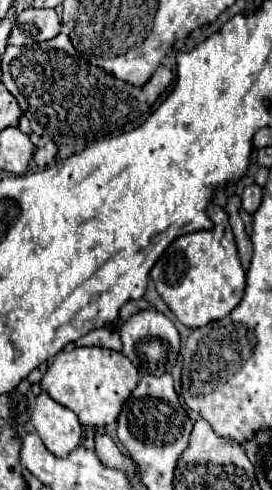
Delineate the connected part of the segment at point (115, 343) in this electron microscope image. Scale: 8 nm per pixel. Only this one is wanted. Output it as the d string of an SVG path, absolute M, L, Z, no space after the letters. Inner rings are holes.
M97 328L97 330L91 330L83 338L79 338L75 344L77 346L101 346L101 348L117 350L117 352L123 348L121 338L119 338L119 332L113 330L113 328Z

